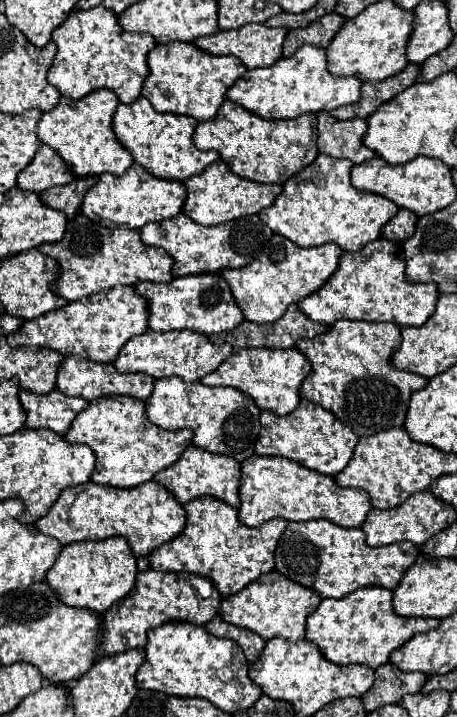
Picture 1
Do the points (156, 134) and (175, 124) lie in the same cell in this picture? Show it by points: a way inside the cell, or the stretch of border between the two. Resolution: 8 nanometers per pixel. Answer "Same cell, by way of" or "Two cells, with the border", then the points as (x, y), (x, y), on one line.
Same cell, by way of (152, 137), (158, 142), (165, 133), (173, 130)

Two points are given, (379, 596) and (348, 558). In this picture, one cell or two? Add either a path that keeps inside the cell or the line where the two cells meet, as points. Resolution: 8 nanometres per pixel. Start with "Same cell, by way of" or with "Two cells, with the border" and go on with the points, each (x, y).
Two cells, with the border (322, 599), (340, 599), (363, 587), (381, 586), (392, 590)

